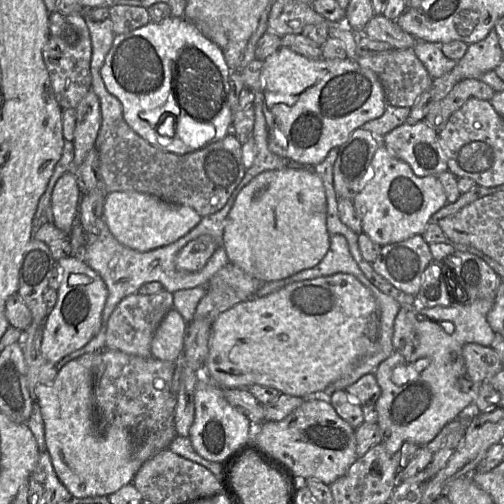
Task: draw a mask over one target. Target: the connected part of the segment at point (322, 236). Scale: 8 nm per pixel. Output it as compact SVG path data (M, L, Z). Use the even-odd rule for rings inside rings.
M281 169L265 171L253 178L240 191L226 218L223 246L230 263L261 282L282 280L315 267L330 247L327 201L320 176L303 169Z

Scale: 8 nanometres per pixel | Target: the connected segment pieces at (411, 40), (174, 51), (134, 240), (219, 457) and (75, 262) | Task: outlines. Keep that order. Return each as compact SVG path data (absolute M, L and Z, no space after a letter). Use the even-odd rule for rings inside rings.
M374 15L364 28L364 33L373 40L383 41L396 49L413 48L416 38L403 31L396 21L382 15Z
M183 17L150 21L132 32L116 35L101 68L105 87L121 103L129 127L152 146L179 155L200 150L232 132L234 112L229 105L229 75L223 50Z
M136 191L107 193L104 197L102 217L120 244L138 252L147 252L177 241L197 226L202 218L191 207L172 204Z
M204 371L201 372L195 390L194 421L189 430L189 439L195 451L206 460L220 462L221 466L250 447L254 431L247 416L228 403L223 391L224 389L214 384Z
M66 257L58 260L56 266L62 269L62 282L57 290L57 302L44 321L41 343L43 356L53 364L85 346L99 332L102 311L108 291L101 277L83 259Z

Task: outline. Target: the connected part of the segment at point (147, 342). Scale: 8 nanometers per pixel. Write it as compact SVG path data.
M164 289L152 295L135 293L123 298L108 319L105 348L142 357L152 356L152 338L161 321L171 309L173 309L173 294Z

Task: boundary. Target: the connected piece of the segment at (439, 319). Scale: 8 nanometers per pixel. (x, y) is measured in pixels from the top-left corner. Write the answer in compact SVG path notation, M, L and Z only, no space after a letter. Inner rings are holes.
M479 299L470 303L453 302L450 306L424 308L419 304L402 306L407 309L407 317L415 331L415 341L382 361L373 374L380 387L381 394L375 403L378 413L377 424L382 434L382 443L387 452L394 455L404 442L425 446L450 421L472 410L477 397L479 383L473 383L470 390L463 390L459 385L460 378L467 375L462 348L467 343L491 346L495 336L488 324L487 314L495 299Z

